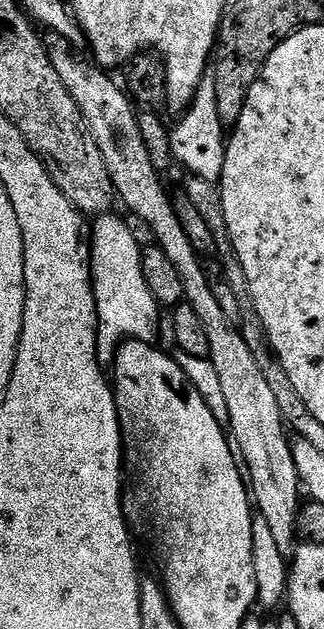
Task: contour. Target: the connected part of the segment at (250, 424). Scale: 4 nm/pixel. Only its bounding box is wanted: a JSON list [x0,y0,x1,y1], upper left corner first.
[44,34,303,557]

